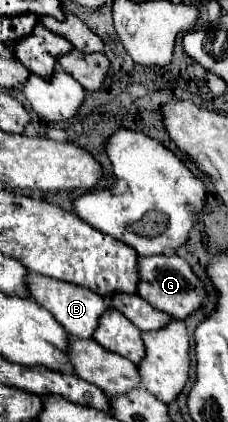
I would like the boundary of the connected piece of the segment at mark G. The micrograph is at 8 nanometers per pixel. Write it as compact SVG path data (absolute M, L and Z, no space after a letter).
M149 256L149 258L139 258L139 284L137 284L137 294L147 300L153 308L177 318L185 320L191 312L199 310L201 304L205 302L205 290L197 276L193 274L191 266L179 258L179 256Z

